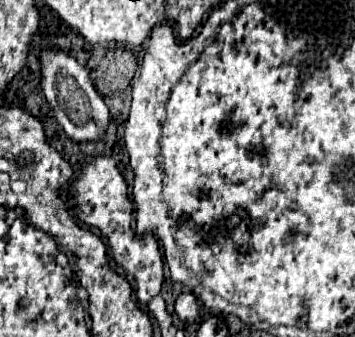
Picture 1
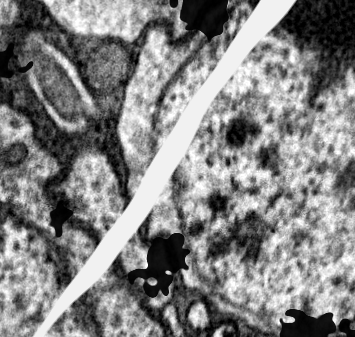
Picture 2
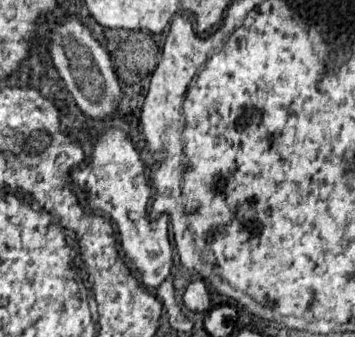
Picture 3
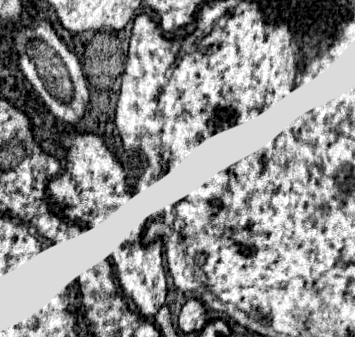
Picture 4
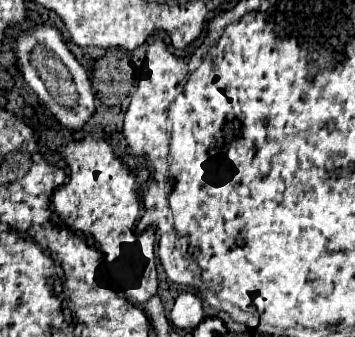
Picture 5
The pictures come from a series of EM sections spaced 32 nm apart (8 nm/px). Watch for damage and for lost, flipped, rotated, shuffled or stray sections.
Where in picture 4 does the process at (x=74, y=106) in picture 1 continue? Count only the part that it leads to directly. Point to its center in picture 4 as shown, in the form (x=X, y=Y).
(x=55, y=71)

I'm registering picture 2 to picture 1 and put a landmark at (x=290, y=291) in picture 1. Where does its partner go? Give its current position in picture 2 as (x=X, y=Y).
(x=294, y=293)

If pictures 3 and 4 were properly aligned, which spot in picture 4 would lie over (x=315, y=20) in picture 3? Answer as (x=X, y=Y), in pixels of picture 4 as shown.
(x=283, y=15)

